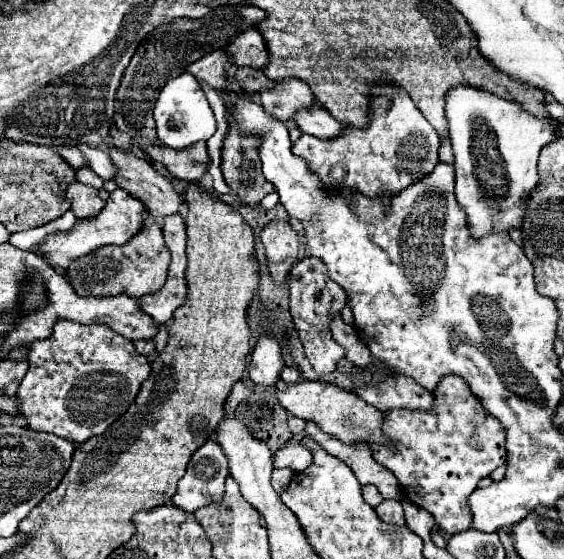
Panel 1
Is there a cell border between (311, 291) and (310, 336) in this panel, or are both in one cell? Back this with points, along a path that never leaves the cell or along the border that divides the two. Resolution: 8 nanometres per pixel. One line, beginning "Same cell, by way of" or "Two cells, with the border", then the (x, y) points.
Same cell, by way of (310, 319), (320, 325)

